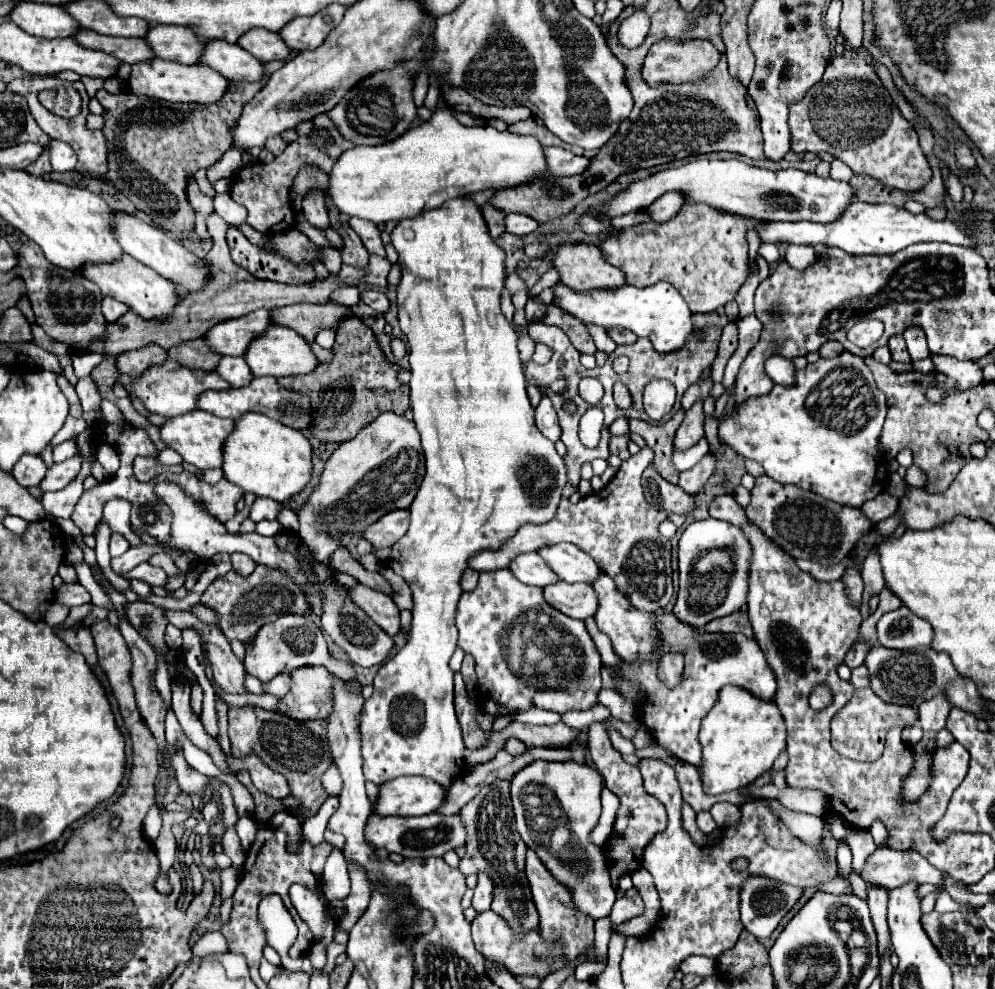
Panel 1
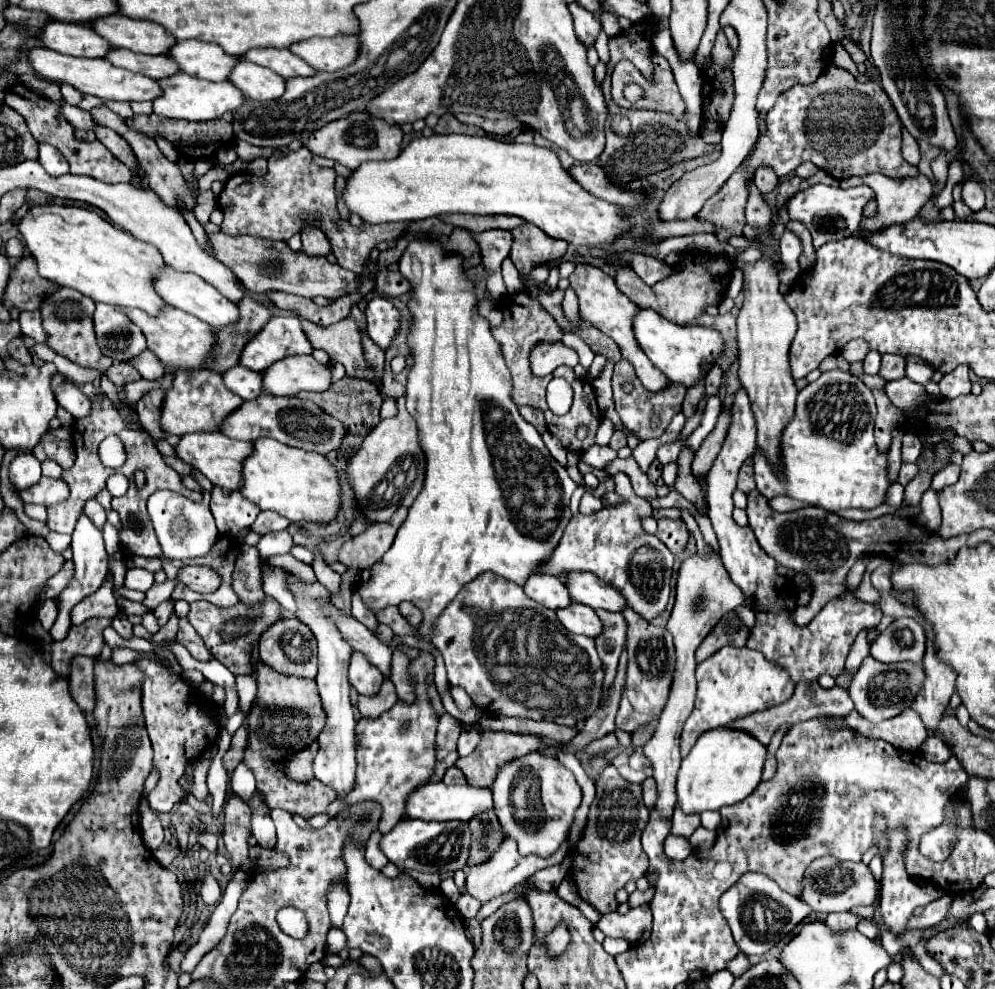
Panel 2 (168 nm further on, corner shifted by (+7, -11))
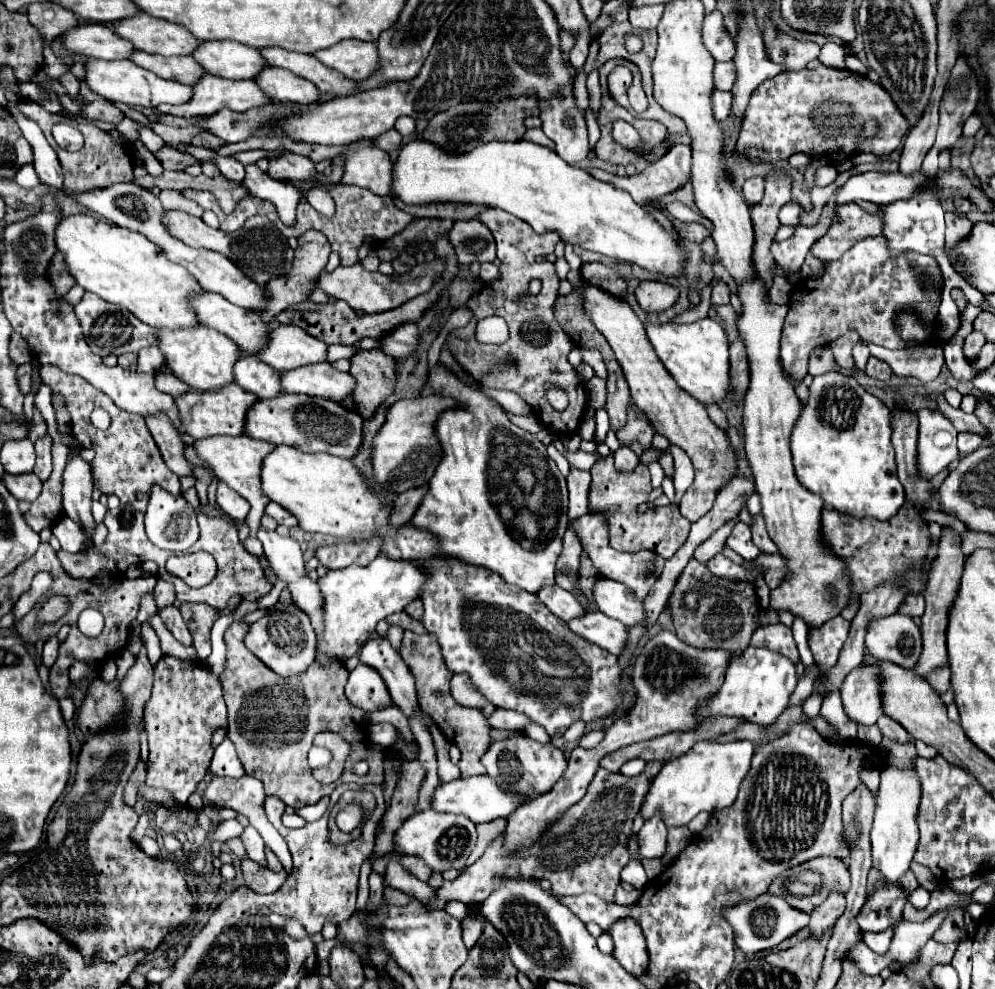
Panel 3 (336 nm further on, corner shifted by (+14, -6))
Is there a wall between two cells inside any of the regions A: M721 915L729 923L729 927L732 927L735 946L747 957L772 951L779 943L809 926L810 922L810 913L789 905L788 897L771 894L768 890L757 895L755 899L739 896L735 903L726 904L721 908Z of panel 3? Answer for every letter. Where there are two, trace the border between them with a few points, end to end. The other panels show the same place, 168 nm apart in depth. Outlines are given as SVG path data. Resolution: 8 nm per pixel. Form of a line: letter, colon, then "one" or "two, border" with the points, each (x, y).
A: one

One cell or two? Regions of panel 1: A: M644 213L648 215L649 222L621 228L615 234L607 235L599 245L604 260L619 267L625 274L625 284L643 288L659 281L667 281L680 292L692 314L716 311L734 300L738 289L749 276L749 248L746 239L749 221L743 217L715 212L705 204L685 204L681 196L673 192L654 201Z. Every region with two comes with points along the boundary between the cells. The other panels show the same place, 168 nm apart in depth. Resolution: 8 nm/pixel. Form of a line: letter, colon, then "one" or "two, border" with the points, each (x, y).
A: two, border (684, 203), (679, 211), (668, 220), (659, 223), (649, 221)

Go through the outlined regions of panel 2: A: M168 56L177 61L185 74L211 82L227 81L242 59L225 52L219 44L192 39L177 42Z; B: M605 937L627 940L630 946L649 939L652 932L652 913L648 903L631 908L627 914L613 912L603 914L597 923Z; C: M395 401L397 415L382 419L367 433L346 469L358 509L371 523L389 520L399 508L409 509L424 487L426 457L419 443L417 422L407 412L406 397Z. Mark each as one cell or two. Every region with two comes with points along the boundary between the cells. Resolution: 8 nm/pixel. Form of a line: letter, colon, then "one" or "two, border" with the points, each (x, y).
A: one
B: one
C: one

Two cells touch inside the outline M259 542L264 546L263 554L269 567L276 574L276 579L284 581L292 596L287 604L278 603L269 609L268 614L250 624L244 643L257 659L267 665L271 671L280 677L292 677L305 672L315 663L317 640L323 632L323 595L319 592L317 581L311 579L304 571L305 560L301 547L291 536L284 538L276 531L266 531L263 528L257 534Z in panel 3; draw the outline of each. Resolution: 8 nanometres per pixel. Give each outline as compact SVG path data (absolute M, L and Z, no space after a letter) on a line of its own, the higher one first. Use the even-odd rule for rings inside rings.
M263 528L259 530L257 538L259 538L259 542L264 546L263 554L266 555L269 567L276 574L276 579L286 583L286 588L292 596L290 602L300 609L300 611L306 613L306 616L310 618L310 624L314 628L315 635L317 637L321 636L323 632L323 618L325 616L323 612L323 595L319 592L317 581L307 576L306 571L304 571L305 560L303 559L299 543L291 536L284 538L278 535L276 531L266 531Z
M292 602L278 603L269 609L268 614L250 624L244 643L257 659L267 665L280 677L292 677L305 672L315 663L318 637L310 624L310 618L304 611L296 608Z

